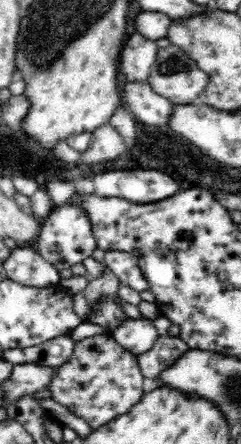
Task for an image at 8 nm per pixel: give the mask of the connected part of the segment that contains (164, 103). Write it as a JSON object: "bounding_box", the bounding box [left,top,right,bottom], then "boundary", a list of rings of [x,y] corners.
{"bounding_box":[122,82,172,127],"boundary":[[[126,82],[122,93],[128,108],[140,122],[150,127],[168,123],[172,114],[172,103],[155,93],[147,82]]]}

